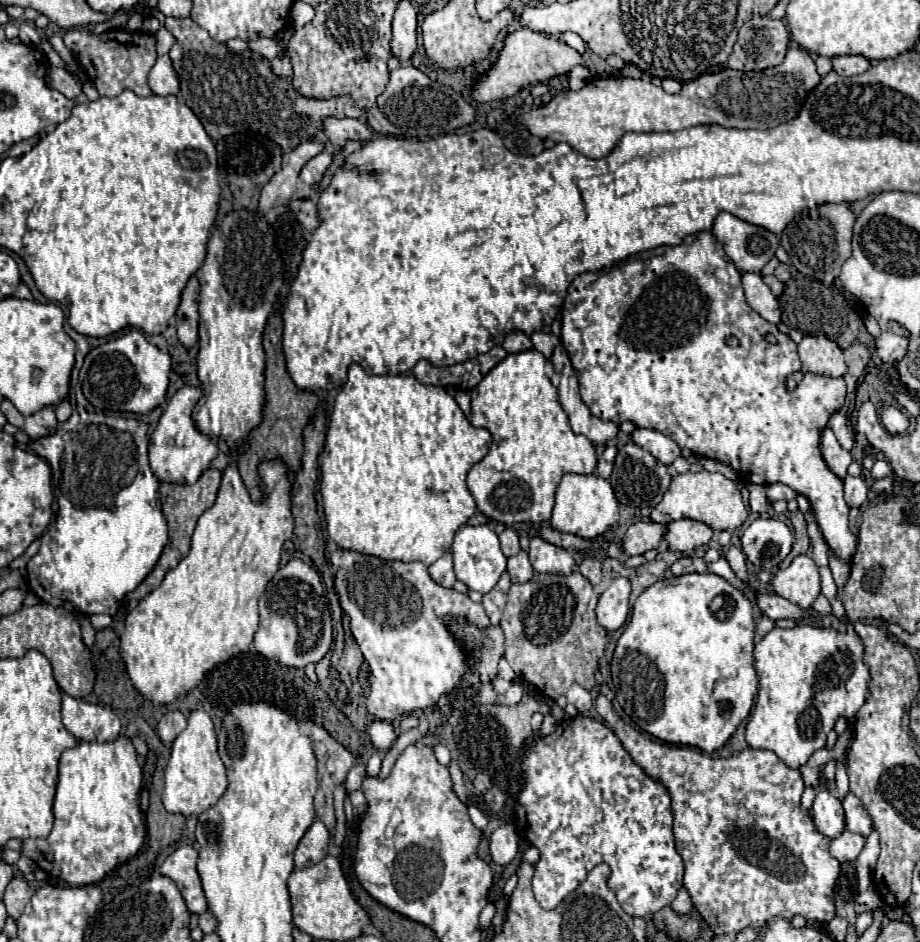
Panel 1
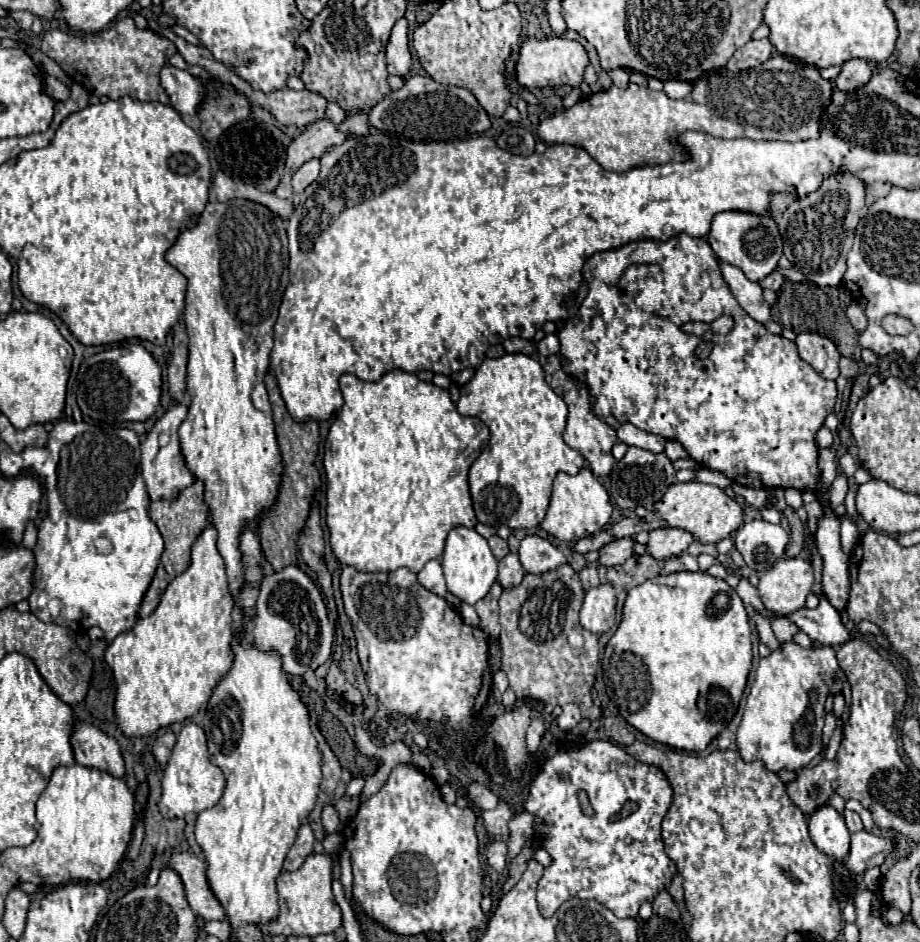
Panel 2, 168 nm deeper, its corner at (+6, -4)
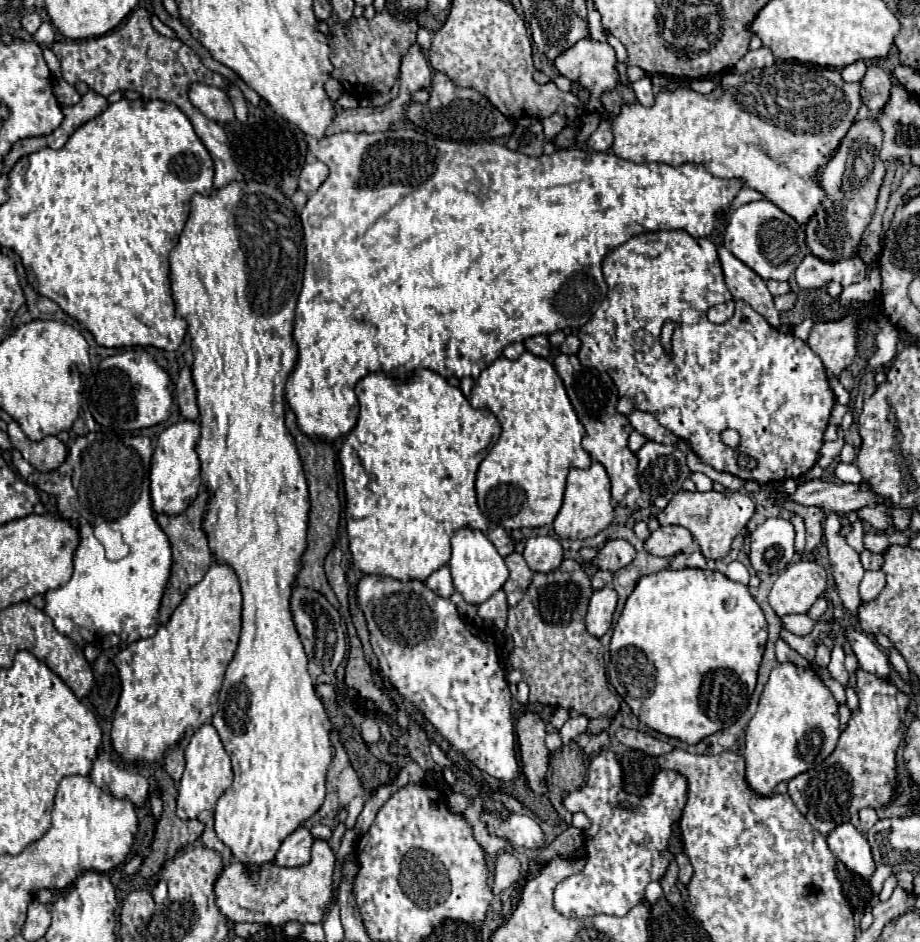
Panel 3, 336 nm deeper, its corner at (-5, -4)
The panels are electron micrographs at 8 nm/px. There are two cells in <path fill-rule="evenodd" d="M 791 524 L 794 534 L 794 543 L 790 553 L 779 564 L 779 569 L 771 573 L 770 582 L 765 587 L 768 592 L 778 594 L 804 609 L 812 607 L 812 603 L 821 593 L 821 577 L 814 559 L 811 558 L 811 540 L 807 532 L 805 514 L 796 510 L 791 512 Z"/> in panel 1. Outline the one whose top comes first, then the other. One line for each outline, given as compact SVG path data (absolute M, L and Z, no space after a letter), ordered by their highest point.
M796 510L795 512L791 512L790 518L792 527L794 528L794 543L792 549L790 549L790 553L779 564L779 569L786 569L796 556L807 554L811 549L811 540L807 532L805 514L802 514L800 510Z
M810 552L796 556L786 569L773 571L765 588L804 609L811 608L821 593L821 577Z

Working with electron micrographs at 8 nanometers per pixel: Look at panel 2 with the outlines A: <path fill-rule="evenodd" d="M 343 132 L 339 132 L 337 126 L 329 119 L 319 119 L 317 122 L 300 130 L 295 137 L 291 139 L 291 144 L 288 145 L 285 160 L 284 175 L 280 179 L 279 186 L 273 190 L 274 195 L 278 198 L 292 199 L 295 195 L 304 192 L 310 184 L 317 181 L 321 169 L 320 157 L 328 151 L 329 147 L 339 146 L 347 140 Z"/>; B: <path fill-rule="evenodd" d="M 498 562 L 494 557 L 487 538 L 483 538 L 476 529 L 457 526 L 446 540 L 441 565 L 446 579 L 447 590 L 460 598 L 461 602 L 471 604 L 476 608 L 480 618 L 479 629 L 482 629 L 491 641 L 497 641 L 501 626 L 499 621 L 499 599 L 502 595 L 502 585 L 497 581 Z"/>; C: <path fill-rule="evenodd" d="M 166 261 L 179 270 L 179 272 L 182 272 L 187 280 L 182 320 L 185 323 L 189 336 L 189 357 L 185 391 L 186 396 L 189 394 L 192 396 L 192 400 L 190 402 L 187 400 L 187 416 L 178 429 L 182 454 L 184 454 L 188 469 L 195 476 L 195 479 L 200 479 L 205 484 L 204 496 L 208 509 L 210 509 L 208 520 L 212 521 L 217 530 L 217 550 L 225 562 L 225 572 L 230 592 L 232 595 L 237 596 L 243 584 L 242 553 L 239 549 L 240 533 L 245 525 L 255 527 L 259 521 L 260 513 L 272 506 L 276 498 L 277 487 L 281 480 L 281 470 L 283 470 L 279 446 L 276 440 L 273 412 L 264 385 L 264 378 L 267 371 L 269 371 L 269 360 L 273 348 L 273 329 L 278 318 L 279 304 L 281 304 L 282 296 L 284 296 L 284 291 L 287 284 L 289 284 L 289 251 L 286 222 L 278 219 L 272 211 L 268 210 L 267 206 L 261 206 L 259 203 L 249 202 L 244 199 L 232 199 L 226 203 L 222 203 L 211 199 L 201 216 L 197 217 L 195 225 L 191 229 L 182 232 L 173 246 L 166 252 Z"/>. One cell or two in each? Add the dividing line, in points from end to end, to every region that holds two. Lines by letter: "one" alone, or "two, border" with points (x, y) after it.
A: two, border (318, 158), (308, 159), (291, 176), (290, 184), (294, 195)
B: two, border (497, 581), (486, 593), (473, 605)
C: one

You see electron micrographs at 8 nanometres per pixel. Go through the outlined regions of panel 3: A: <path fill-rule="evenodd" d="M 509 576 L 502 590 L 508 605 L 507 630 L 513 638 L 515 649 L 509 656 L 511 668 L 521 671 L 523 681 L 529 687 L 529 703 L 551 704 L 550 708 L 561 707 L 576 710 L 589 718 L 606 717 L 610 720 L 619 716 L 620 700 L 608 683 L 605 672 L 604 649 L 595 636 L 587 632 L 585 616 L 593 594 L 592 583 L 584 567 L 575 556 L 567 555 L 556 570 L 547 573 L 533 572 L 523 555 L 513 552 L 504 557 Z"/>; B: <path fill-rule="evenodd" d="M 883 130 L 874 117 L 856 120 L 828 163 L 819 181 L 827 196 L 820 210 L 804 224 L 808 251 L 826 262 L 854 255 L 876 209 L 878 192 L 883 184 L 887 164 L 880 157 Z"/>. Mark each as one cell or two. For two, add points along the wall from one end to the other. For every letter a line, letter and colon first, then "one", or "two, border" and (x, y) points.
A: two, border (534, 573), (522, 598), (516, 605), (508, 609)
B: one

